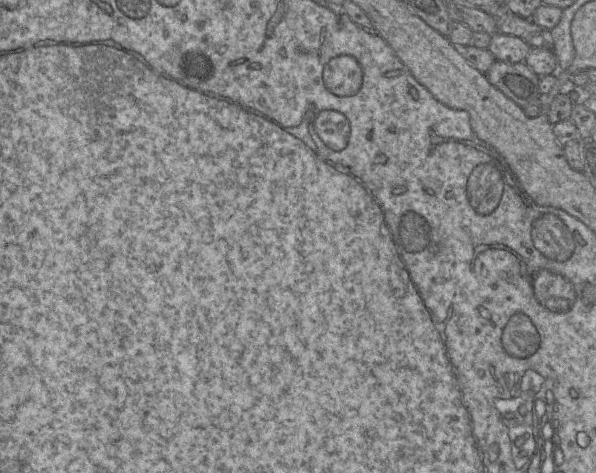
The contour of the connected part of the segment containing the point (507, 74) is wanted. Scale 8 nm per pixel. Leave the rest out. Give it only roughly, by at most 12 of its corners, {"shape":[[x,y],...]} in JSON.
{"shape":[[496,60],[484,75],[522,109],[540,96],[524,62]]}

